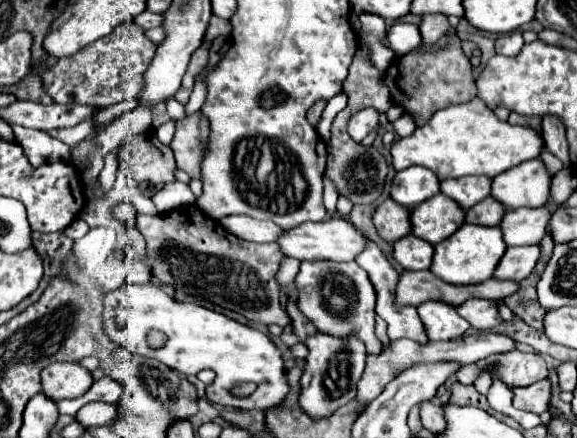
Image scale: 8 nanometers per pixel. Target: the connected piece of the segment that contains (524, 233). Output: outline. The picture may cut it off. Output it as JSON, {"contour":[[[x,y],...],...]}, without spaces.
{"contour":[[[517,208],[507,210],[499,228],[507,246],[529,246],[539,244],[547,234],[547,224],[551,220],[551,210],[541,208]]]}

